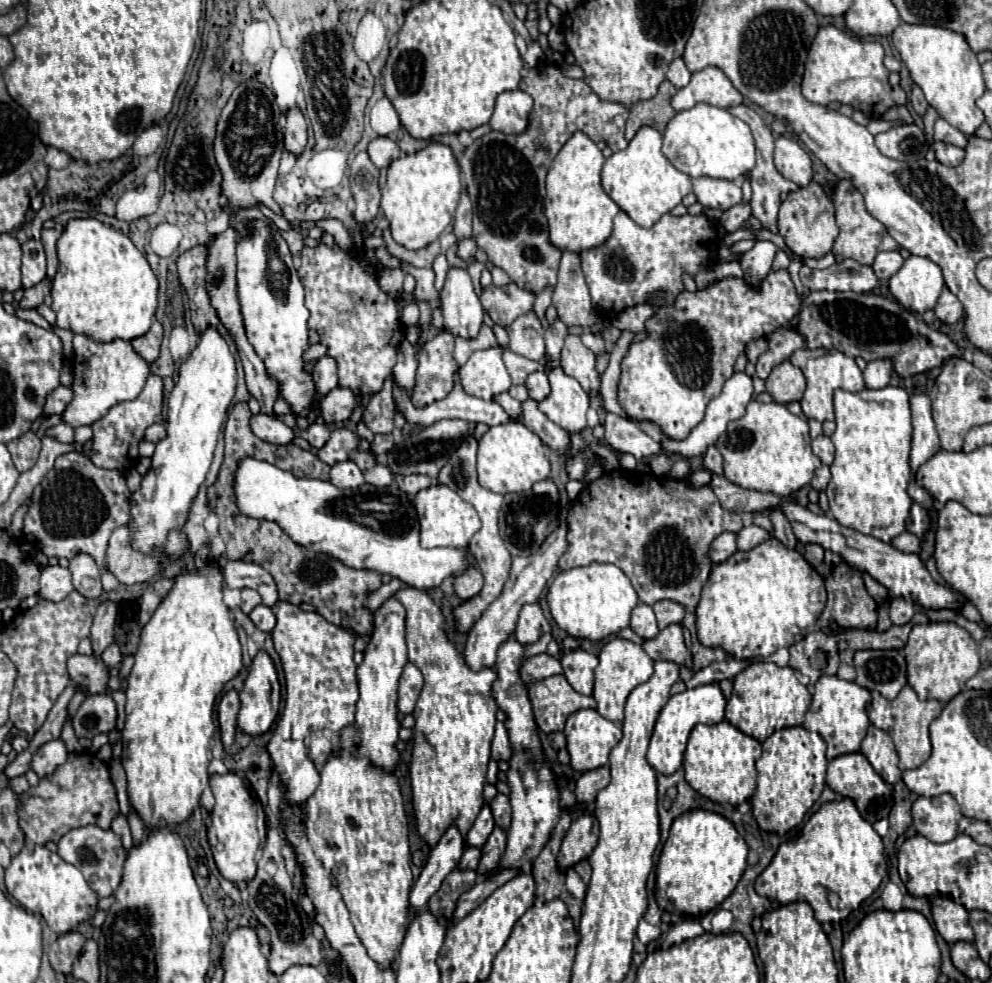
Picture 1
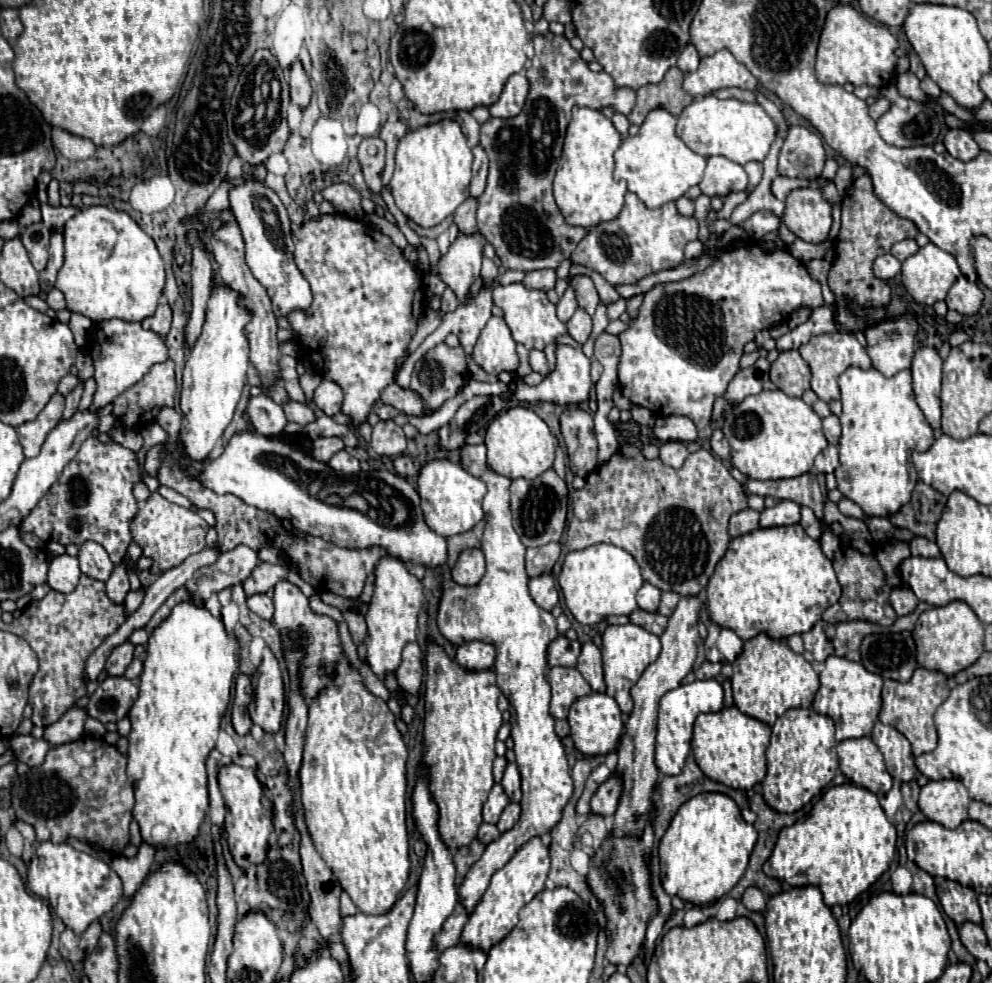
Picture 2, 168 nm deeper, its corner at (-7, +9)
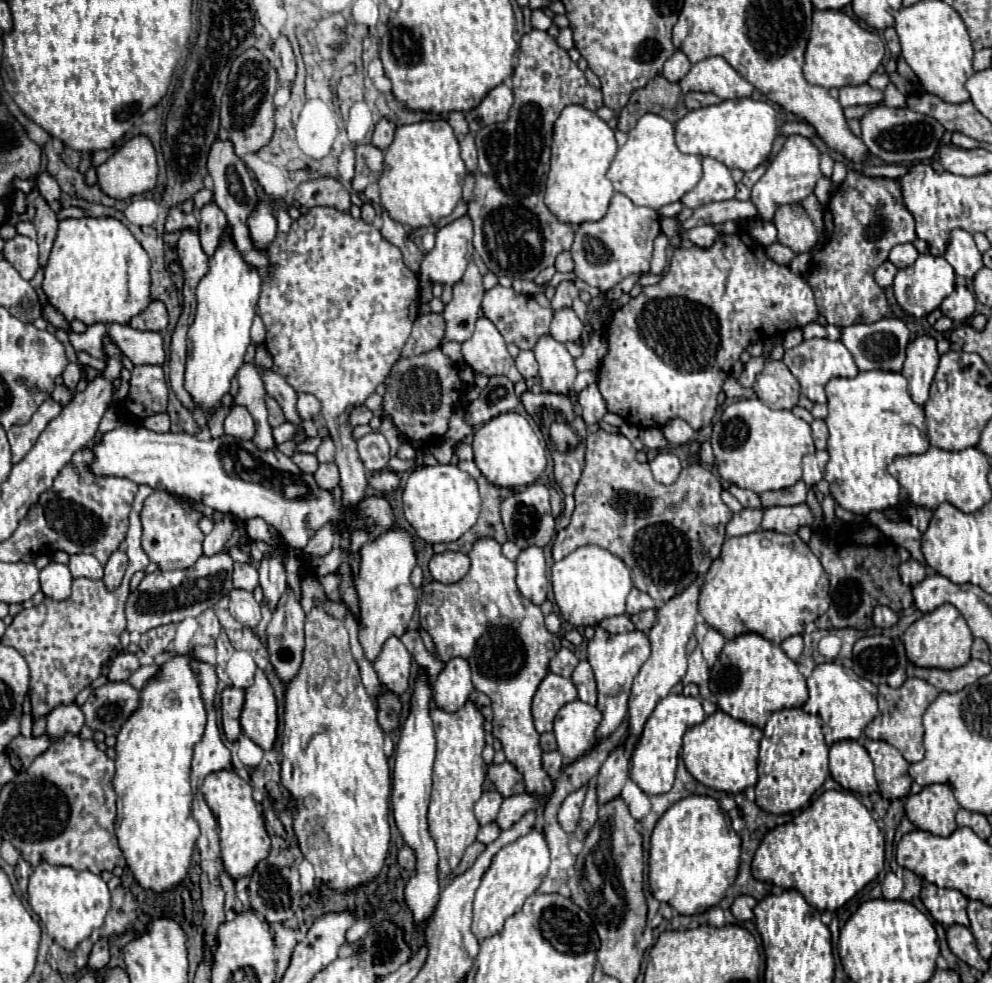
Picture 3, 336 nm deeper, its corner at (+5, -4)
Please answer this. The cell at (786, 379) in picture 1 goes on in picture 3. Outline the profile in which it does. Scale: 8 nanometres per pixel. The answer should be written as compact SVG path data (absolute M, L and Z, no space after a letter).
M770 361L756 376L758 398L772 409L792 409L798 403L798 381L782 361Z

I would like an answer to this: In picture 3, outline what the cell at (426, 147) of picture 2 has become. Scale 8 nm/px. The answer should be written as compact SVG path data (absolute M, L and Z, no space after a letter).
M446 121L402 125L396 129L396 137L384 155L384 171L378 181L382 207L386 207L394 221L410 229L436 225L460 203L464 177L466 169L460 159L460 145Z

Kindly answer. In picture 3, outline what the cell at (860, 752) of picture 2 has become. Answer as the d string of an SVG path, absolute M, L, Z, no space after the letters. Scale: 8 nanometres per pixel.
M840 741L830 747L830 773L836 783L856 795L876 793L874 765L858 741Z

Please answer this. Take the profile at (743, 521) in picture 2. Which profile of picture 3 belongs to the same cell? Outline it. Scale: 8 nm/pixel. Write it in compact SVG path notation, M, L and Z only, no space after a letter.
M744 509L742 513L734 513L730 523L726 525L726 537L740 537L760 529L762 511L760 509Z

